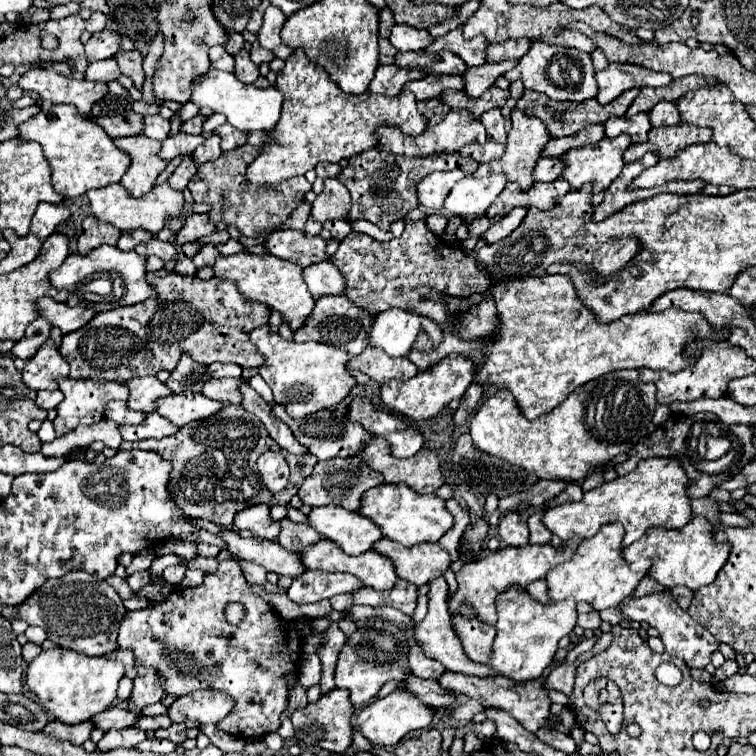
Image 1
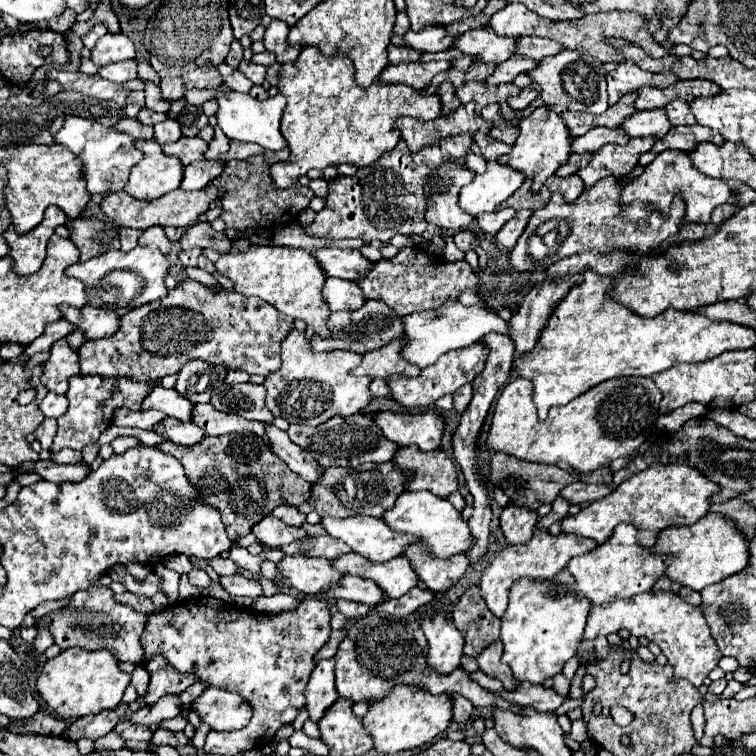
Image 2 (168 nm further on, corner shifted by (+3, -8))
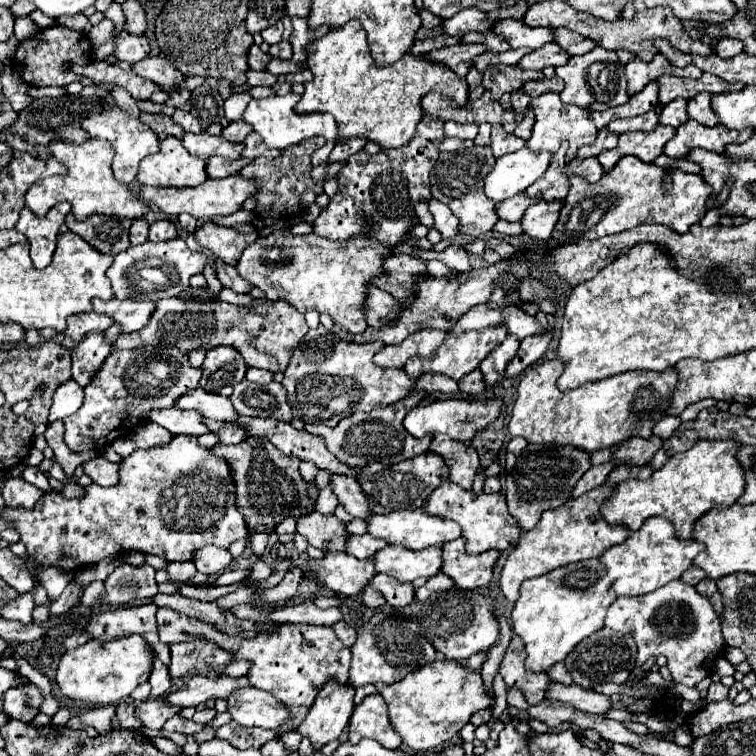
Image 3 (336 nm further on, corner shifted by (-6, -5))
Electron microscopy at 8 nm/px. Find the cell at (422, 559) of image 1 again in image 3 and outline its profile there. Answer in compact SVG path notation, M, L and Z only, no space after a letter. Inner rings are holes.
M459 537L443 545L443 573L449 575L461 589L487 587L493 579L493 567L499 559L499 551L485 551L481 555L469 555L465 551L465 539Z

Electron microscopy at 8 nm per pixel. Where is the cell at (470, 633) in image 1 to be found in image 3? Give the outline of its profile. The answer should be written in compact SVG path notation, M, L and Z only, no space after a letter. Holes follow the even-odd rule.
M515 635L501 661L499 673L505 679L507 687L519 689L531 705L537 705L545 699L551 679L547 673L535 673L525 669L525 657L525 643L521 641L521 637Z

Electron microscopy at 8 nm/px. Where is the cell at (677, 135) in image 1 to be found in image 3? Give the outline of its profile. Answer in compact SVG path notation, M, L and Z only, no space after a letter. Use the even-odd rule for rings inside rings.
M693 119L677 129L677 135L665 145L665 155L673 159L685 159L691 149L707 149L715 153L725 153L725 147L737 141L737 131L727 129L723 125L707 127Z

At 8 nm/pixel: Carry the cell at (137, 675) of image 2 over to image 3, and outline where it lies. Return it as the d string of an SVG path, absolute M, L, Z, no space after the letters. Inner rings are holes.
M155 659L149 685L151 685L151 697L163 697L173 691L173 679L169 675L169 669L159 659Z

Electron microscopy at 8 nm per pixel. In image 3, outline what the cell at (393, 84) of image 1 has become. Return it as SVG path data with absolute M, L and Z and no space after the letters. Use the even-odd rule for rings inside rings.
M453 45L453 47L441 47L437 51L429 53L429 59L439 61L443 65L447 65L449 69L453 69L461 79L469 73L469 69L473 67L473 59L481 53L485 53L487 47L485 45Z

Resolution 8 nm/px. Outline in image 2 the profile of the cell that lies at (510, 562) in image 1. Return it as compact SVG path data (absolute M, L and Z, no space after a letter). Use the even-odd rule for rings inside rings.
M534 530L534 536L528 544L520 544L520 546L506 546L492 564L488 564L488 568L482 572L480 578L480 596L486 602L488 610L502 618L506 604L508 604L508 590L512 586L514 580L518 578L532 578L532 580L548 580L552 576L556 576L572 556L578 554L586 554L596 546L594 540L582 538L582 536L574 536L574 534L558 534L558 536L550 536L544 530Z

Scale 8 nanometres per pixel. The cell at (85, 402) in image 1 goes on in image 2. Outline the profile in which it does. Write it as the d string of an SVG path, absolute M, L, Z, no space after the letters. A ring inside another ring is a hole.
M76 376L68 380L66 398L70 402L68 412L58 418L58 434L52 444L52 452L62 448L82 450L86 444L96 442L98 436L112 424L112 414L116 408L124 406L128 410L140 410L140 400L148 394L148 388L156 384L134 384L132 380L118 378L100 378L100 376Z

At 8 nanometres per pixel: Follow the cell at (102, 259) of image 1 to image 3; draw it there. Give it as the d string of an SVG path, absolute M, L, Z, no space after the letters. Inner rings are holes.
M171 239L171 241L147 241L143 245L137 247L129 247L127 251L115 255L113 265L107 271L107 277L111 279L111 283L115 285L115 273L127 273L127 267L133 265L139 259L147 259L147 257L165 257L167 263L173 263L175 273L179 275L179 283L171 289L167 289L167 297L179 297L187 287L189 287L189 279L197 273L203 273L205 267L215 267L215 255L207 257L201 253L193 253L183 239Z

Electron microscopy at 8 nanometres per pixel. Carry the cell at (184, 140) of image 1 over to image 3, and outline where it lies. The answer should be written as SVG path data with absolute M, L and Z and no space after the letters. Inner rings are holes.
M207 131L203 133L185 133L183 135L183 147L197 157L213 157L213 155L221 155L221 157L229 157L229 159L239 159L241 151L243 151L243 143L231 143L225 137L213 137Z

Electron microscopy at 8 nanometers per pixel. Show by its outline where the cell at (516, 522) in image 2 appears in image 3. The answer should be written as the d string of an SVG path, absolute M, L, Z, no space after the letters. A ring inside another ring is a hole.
M527 445L517 457L515 469L503 475L509 513L519 521L523 531L533 529L545 509L561 507L571 497L575 483L589 467L589 453L573 445Z

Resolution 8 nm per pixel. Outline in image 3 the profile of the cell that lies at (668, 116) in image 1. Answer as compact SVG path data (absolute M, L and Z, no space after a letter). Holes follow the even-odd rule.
M701 93L695 99L689 99L687 111L689 111L689 117L699 121L699 123L705 123L705 125L719 123L717 115L715 115L715 111L711 107L711 95L709 93Z

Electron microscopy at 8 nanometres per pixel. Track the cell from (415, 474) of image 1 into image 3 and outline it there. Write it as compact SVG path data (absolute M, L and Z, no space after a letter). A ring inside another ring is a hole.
M435 435L431 451L441 455L445 459L445 463L451 469L451 481L461 485L463 489L471 489L473 487L473 479L475 473L479 469L479 457L477 451L461 441L453 441L447 435Z

